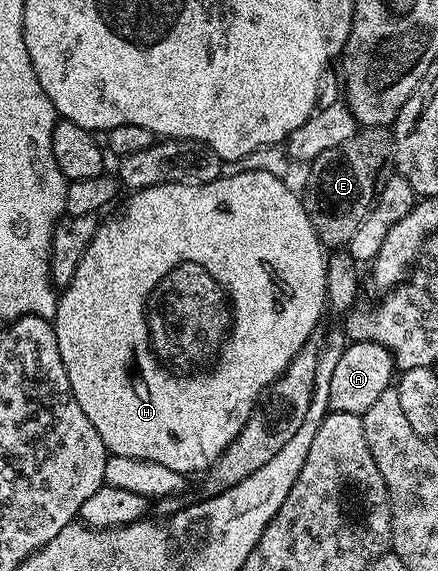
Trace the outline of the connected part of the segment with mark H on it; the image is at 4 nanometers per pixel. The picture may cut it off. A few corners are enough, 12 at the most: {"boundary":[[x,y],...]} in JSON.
{"boundary":[[270,170],[133,191],[52,319],[110,454],[209,470],[322,318]]}

